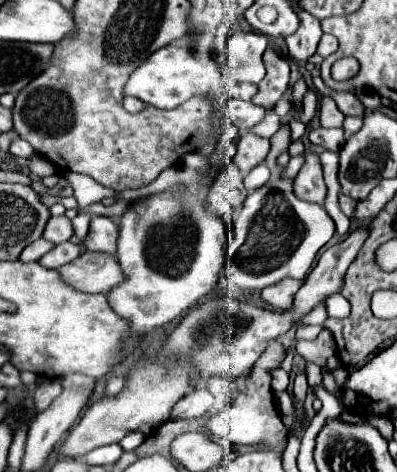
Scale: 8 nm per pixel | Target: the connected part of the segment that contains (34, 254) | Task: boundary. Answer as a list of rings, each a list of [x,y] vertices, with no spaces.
[[[37,239],[37,241],[33,241],[31,245],[27,245],[25,249],[23,249],[23,253],[21,253],[21,261],[39,261],[45,253],[49,253],[51,249],[53,249],[55,245],[51,243],[51,241],[47,241],[47,239]]]

